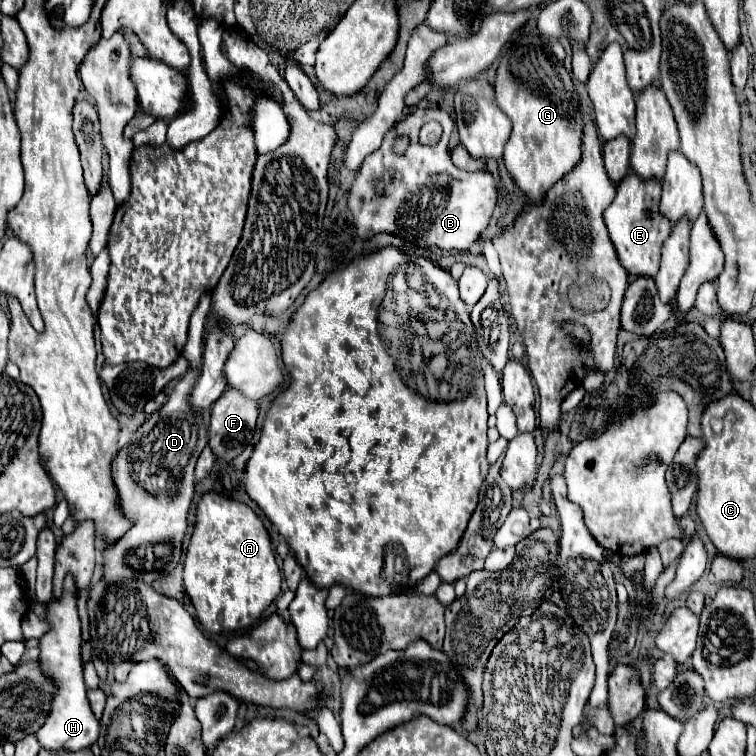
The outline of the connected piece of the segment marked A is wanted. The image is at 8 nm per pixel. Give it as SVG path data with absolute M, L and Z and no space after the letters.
M206 493L198 501L196 527L184 559L184 591L208 633L250 627L280 595L282 575L260 517L244 503Z

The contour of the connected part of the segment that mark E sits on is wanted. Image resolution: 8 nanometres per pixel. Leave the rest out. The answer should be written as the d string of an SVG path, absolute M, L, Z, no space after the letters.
M628 173L616 189L616 199L610 203L610 207L604 209L608 237L616 249L620 265L624 265L624 269L632 277L654 277L660 267L662 245L672 229L670 223L658 211L660 193L662 185L658 181L642 181L638 175Z

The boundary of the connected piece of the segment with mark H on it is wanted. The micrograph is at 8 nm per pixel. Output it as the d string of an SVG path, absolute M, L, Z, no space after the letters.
M66 577L62 599L54 599L48 605L50 631L40 639L40 665L48 677L56 681L56 695L52 701L52 711L46 723L38 729L36 737L42 749L48 751L80 751L90 747L98 739L98 721L88 705L86 687L82 679L82 659L80 659L80 619L76 611L76 585Z

